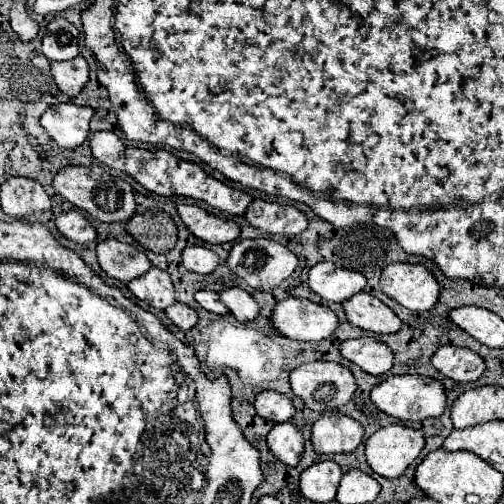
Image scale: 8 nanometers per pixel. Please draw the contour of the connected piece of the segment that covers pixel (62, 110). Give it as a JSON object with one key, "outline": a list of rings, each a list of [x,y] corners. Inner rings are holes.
{"outline":[[[59,103],[43,113],[41,125],[59,147],[75,149],[89,137],[91,117],[93,117],[91,107],[79,107],[75,103]]]}

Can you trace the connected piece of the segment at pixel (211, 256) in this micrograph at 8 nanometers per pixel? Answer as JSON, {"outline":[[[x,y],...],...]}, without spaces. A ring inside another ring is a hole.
{"outline":[[[193,245],[193,247],[185,247],[183,249],[183,253],[181,253],[181,265],[185,269],[193,271],[193,273],[205,275],[205,273],[211,273],[211,271],[217,269],[219,257],[213,251],[205,249],[205,247]]]}

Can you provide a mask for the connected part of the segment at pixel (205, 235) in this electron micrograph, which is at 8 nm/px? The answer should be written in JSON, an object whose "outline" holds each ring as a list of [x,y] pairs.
{"outline":[[[177,205],[177,211],[185,227],[205,243],[231,243],[241,233],[237,223],[215,217],[197,205]]]}

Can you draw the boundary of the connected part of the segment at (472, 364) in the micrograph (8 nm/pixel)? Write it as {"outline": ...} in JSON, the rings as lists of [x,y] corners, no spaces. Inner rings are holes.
{"outline":[[[455,345],[439,347],[431,357],[431,365],[445,377],[459,383],[473,383],[485,371],[483,359],[477,353]]]}

